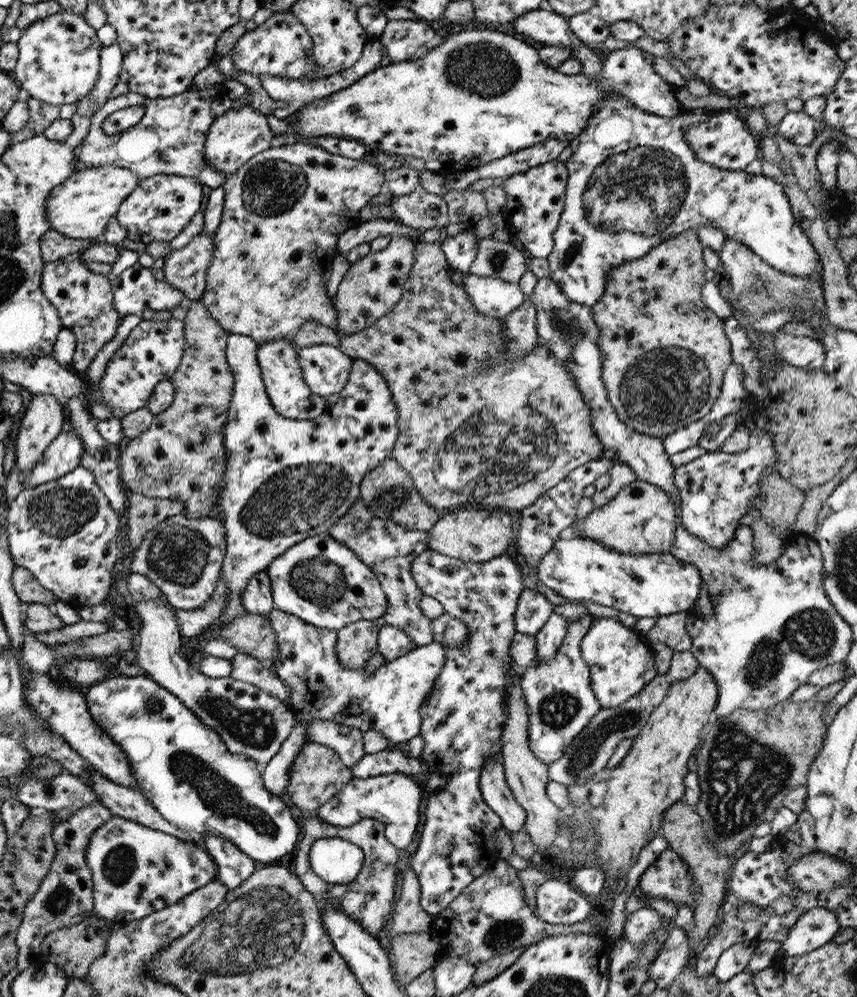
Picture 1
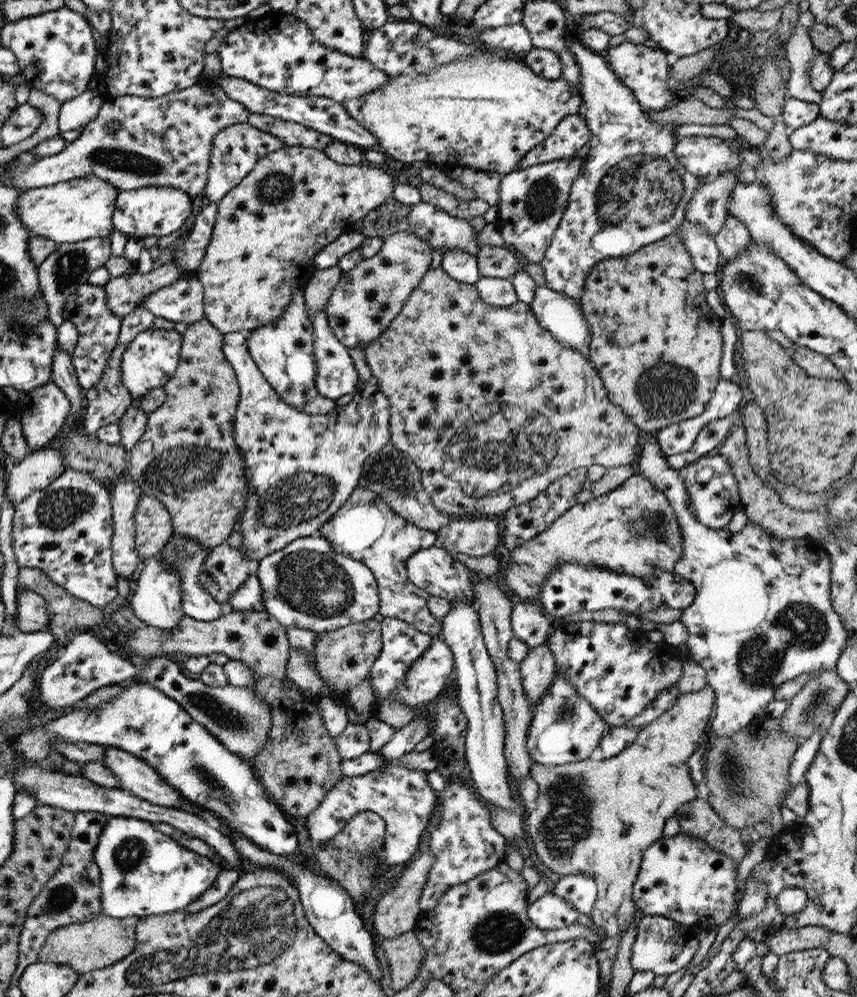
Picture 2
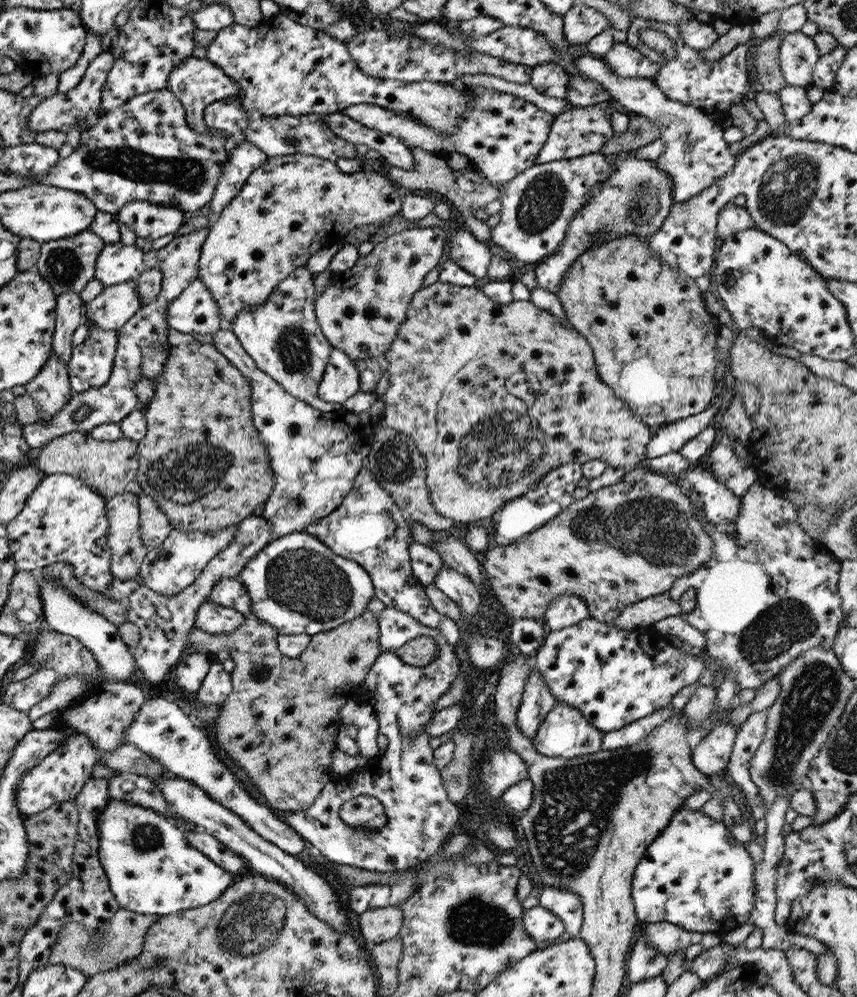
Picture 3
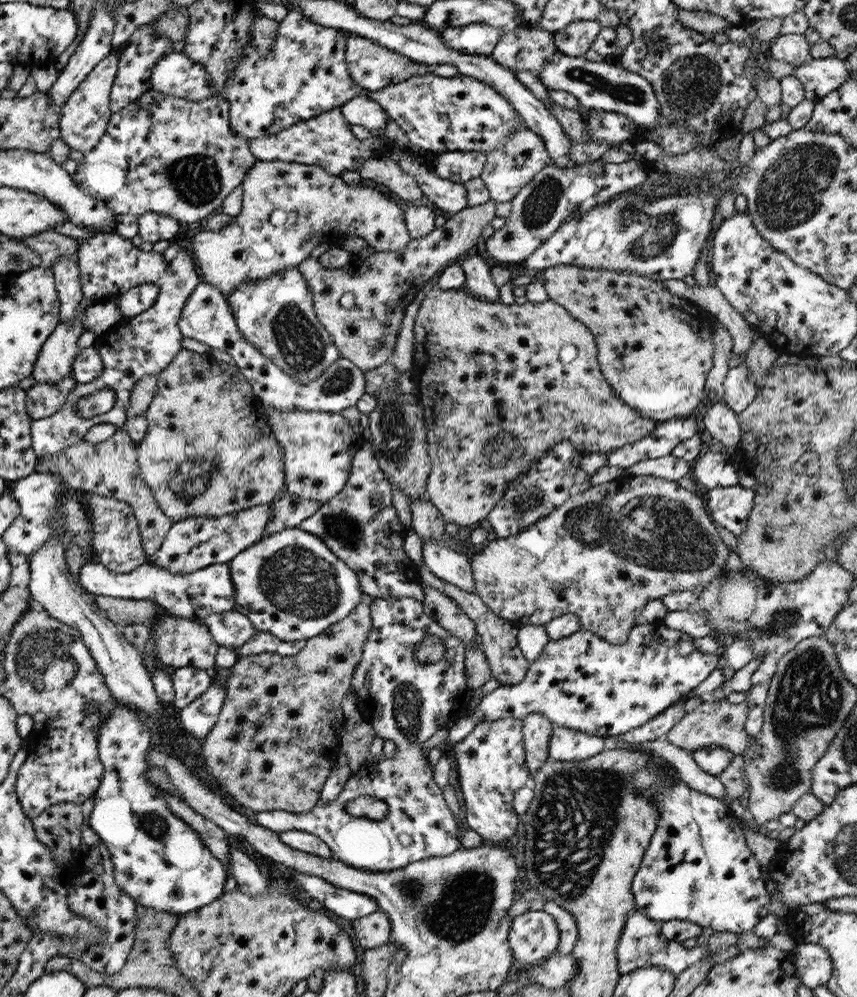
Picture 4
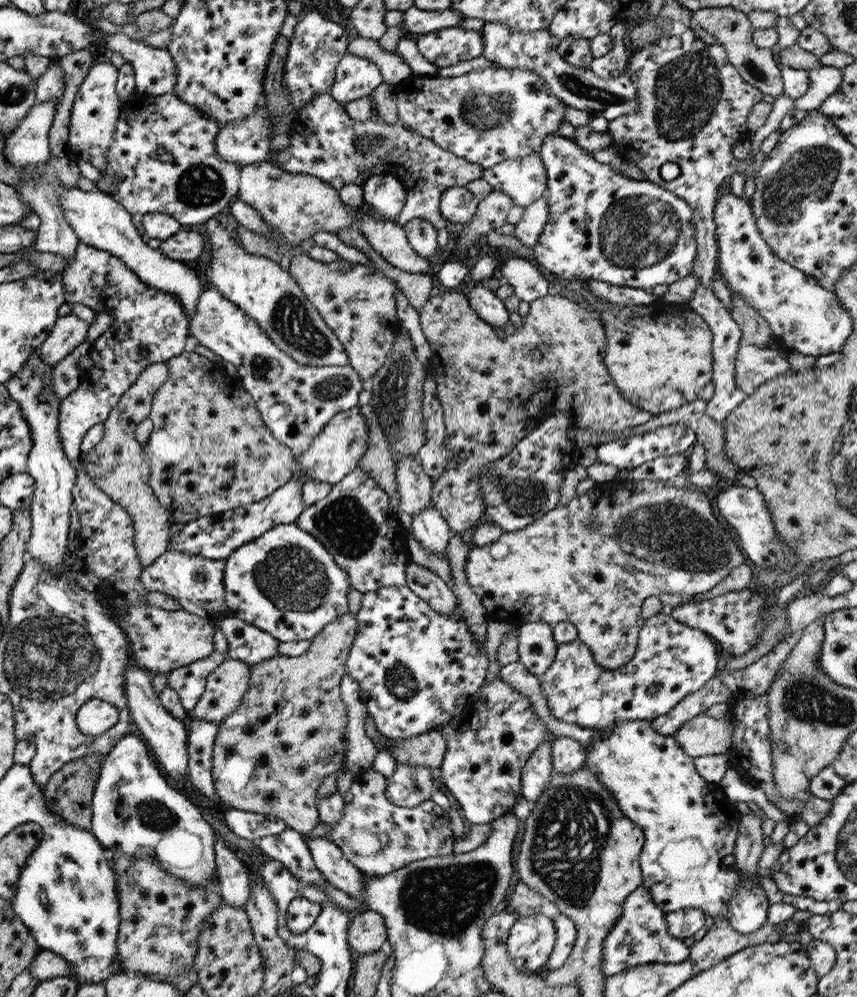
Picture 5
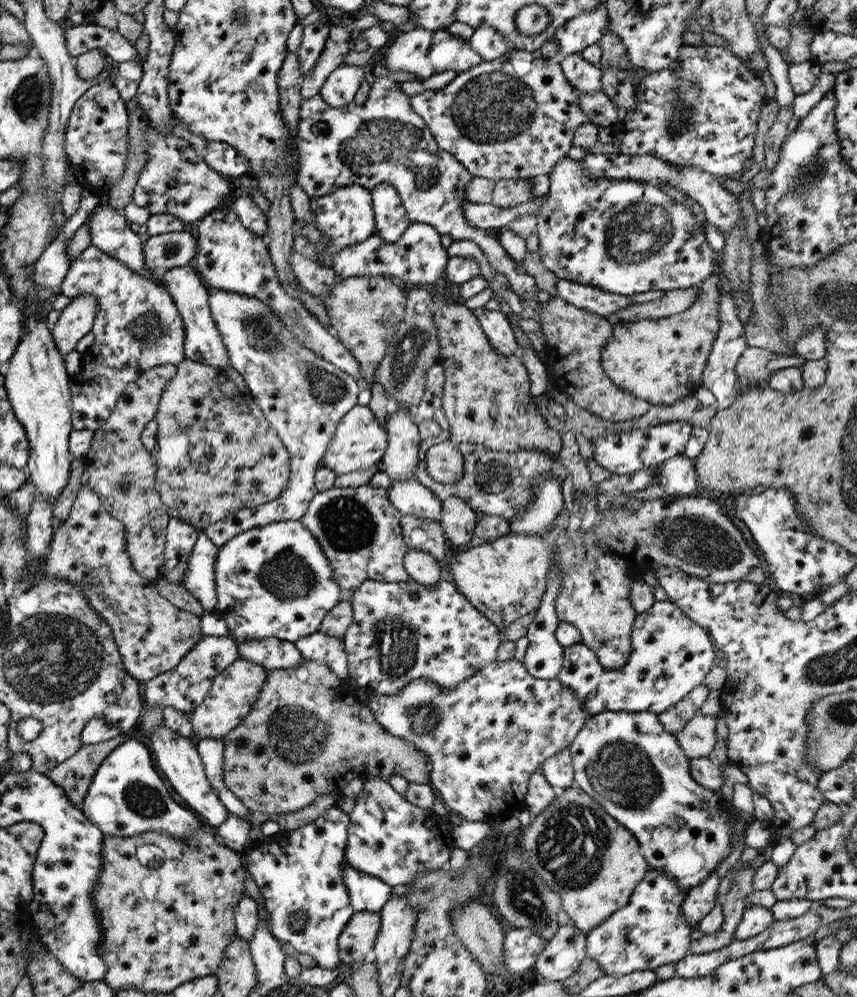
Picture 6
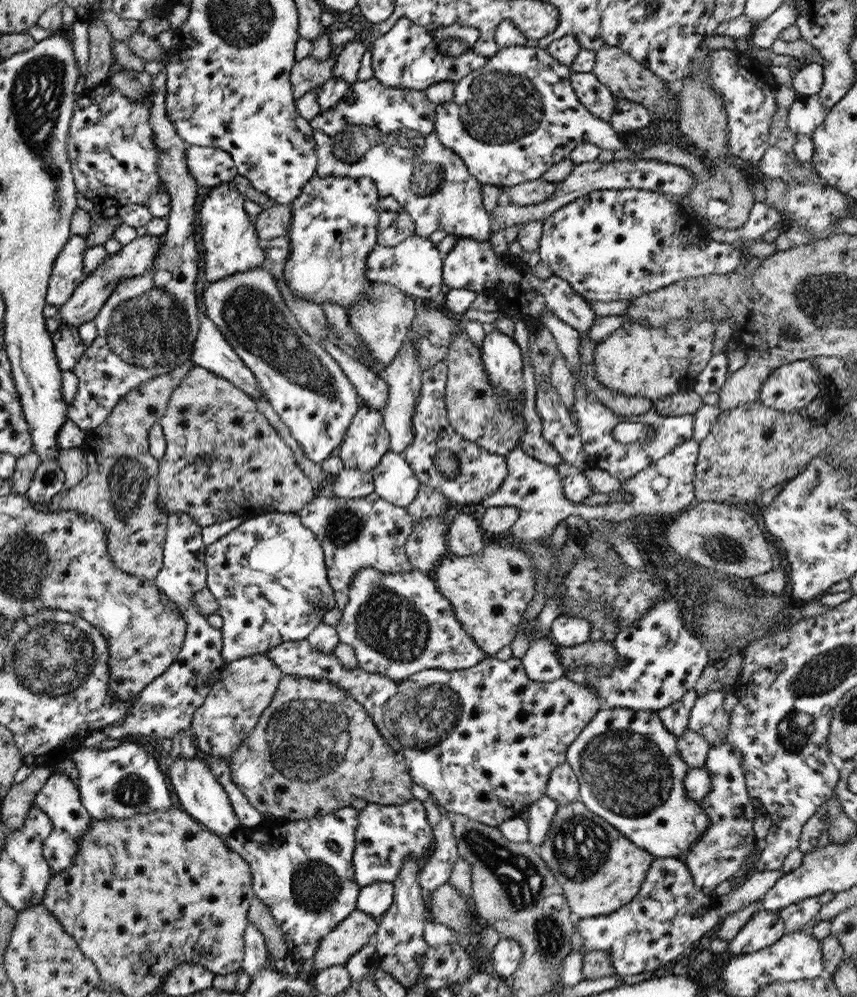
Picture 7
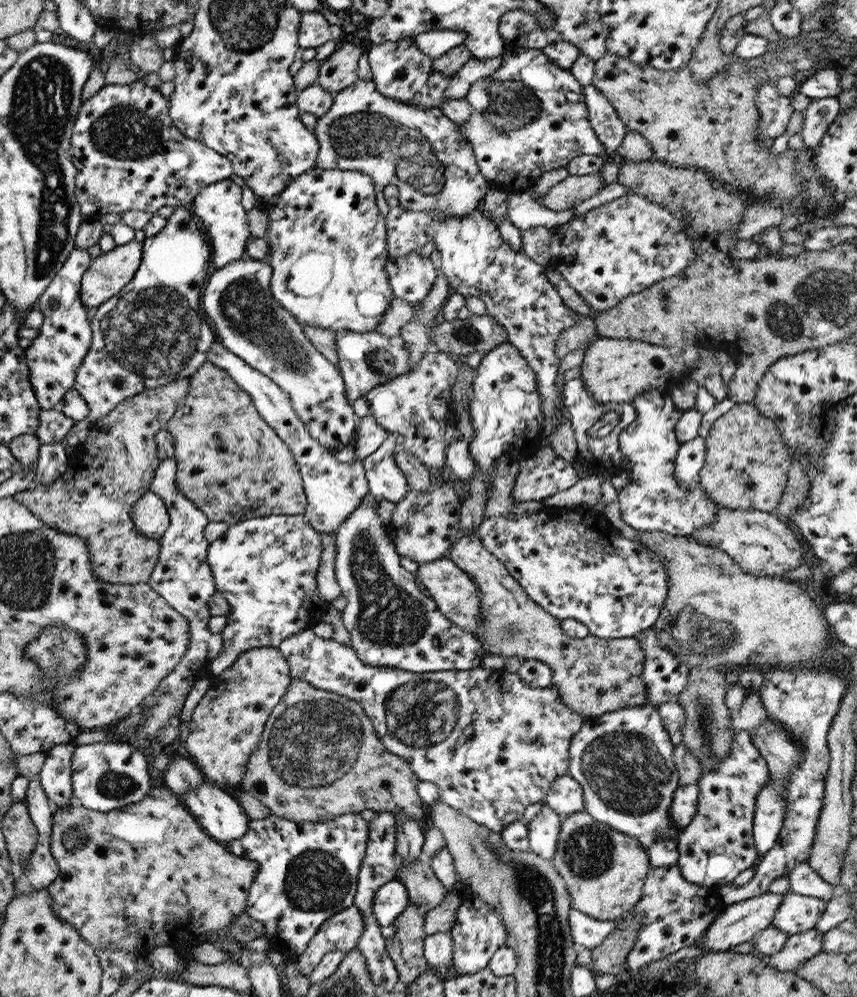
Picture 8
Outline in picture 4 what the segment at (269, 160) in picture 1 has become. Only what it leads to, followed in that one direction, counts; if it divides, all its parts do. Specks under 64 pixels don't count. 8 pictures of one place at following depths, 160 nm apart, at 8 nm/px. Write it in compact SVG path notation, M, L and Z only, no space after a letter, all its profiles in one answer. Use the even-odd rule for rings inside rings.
M255 160L251 168L246 170L240 187L240 211L237 216L233 216L233 221L221 229L199 231L187 238L185 246L198 264L201 281L214 286L224 297L229 296L232 288L238 287L242 282L254 283L274 272L296 267L309 257L311 249L319 244L339 247L345 237L361 237L373 249L396 252L404 248L410 239L403 220L403 202L374 184L362 182L358 186L347 186L339 176L325 172L321 167L275 160ZM273 210L285 212L287 216L283 224L273 226L269 223L269 214Z

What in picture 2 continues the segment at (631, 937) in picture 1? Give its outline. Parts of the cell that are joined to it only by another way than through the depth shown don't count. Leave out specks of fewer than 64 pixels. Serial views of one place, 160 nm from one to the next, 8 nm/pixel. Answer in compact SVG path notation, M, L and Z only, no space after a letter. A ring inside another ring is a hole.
M639 913L635 921L634 941L630 948L630 963L633 972L651 972L653 976L670 976L685 967L697 950L698 930L679 924L670 918L653 914Z

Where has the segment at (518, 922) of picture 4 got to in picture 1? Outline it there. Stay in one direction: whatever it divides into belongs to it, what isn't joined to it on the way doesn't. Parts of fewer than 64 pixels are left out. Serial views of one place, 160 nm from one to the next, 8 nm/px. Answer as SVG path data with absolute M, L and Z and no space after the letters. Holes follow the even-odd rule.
M547 879L535 891L535 914L548 924L573 924L585 916L587 902L566 879Z

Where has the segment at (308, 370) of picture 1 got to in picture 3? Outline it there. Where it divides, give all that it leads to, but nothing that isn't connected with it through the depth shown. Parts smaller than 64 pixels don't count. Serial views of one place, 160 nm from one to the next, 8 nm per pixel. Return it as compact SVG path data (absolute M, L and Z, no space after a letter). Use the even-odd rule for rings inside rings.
M332 348L316 390L317 396L325 403L341 405L358 391L358 386L355 362L344 352Z

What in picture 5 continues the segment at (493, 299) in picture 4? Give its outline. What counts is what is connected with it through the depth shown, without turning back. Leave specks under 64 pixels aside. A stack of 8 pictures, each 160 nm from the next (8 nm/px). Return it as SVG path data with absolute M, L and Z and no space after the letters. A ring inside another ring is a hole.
M475 282L466 300L474 309L475 314L487 324L499 328L508 323L508 313L503 306L503 301L498 300L494 292L486 288L483 282Z

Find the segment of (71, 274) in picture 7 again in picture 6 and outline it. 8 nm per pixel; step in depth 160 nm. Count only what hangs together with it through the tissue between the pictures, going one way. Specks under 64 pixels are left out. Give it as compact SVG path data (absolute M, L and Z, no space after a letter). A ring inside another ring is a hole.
M83 190L80 194L79 208L70 216L60 228L58 235L51 241L34 262L34 269L30 276L36 286L44 286L45 289L53 291L55 295L60 293L62 278L65 278L70 265L66 248L75 229L79 228L88 214L98 205L98 197Z

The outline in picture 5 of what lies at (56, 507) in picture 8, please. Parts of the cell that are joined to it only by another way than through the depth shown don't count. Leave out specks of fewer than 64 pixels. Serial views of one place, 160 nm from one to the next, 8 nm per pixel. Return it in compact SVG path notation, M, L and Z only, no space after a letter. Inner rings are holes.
M155 363L146 366L133 381L133 384L119 397L117 404L109 411L108 417L102 422L103 436L101 440L85 454L81 454L78 462L83 465L84 471L91 479L91 482L99 488L107 497L111 498L120 508L125 510L131 518L133 526L133 543L137 557L142 567L150 566L159 556L169 550L169 528L171 528L171 518L165 510L159 506L159 502L153 495L152 488L148 485L150 466L142 452L140 445L134 437L135 427L150 413L150 404L155 391L163 384L167 378L168 368L166 363Z

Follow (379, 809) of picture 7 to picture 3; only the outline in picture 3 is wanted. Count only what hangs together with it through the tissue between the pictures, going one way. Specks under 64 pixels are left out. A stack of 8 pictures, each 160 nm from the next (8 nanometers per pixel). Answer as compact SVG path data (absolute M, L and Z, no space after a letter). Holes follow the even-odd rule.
M384 606L377 619L379 630L379 650L375 660L371 663L369 670L362 680L361 689L369 706L374 710L378 722L378 734L387 737L388 743L384 753L375 758L367 760L367 764L357 771L335 776L329 781L318 794L309 808L302 811L293 811L280 819L295 829L307 842L308 846L317 855L325 857L332 863L352 866L364 871L376 873L390 873L392 870L403 870L415 867L417 864L436 859L441 854L441 846L445 840L456 832L457 818L459 812L454 802L451 802L443 788L440 774L432 763L432 748L430 747L430 734L424 731L424 724L436 713L434 702L450 687L459 672L459 660L453 653L453 647L445 643L441 632L435 628L427 628L419 624L412 616L405 614L393 607ZM427 636L435 640L438 655L433 662L425 666L409 666L403 664L397 656L396 650L403 644ZM359 795L369 795L376 798L384 808L386 823L375 832L368 833L363 830L349 830L347 823L344 823L338 815L339 807L346 800L354 799Z

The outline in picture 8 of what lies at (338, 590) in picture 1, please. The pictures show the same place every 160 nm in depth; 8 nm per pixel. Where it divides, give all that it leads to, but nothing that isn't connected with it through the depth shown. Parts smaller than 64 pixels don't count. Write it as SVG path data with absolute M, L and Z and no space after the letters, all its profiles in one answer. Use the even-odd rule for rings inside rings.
M302 514L269 515L243 520L229 525L223 536L209 543L206 560L215 588L229 603L230 612L220 633L222 650L208 664L211 674L217 676L248 648L277 647L285 638L321 623L321 617L330 607L316 588L316 574L320 564L322 543L319 534L307 524Z

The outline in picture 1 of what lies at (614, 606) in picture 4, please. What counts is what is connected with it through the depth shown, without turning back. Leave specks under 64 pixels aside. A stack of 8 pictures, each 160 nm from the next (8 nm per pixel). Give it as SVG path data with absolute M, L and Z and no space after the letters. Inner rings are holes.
M635 479L627 483L601 508L593 508L583 520L571 524L575 537L587 538L623 555L641 555L651 552L667 553L673 544L677 528L678 508L667 493L654 484Z

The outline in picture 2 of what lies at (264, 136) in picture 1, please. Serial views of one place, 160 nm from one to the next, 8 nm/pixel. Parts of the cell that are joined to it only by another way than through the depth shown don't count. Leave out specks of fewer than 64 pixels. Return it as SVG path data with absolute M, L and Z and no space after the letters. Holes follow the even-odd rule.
M238 122L220 130L213 137L211 153L209 153L209 168L204 188L208 202L216 203L221 200L244 176L247 176L257 161L263 159L269 152L284 146L282 140L276 136L271 136L268 132L263 132L247 122Z

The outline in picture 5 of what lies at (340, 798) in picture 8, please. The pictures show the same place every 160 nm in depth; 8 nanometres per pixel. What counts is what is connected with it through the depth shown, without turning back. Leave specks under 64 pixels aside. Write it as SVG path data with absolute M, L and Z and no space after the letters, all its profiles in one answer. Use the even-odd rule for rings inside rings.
M347 612L329 624L325 624L323 629L310 640L310 645L303 654L299 656L281 656L277 658L277 660L271 660L271 658L269 658L269 660L263 660L263 662L259 662L259 664L250 665L250 677L247 690L241 697L239 704L235 707L235 710L221 722L218 722L216 737L213 741L211 778L213 779L213 786L222 805L226 808L241 809L245 812L256 812L261 815L276 816L279 820L282 820L287 827L292 828L300 834L308 833L315 826L318 817L315 791L326 776L344 769L346 761L345 728L348 716L346 715L345 703L340 697L340 680L342 679L343 673L346 672L344 664L355 634L357 634L356 618L354 614ZM431 730L417 737L389 739L382 748L388 750L396 762L400 762L401 764L416 764L417 766L422 764L429 769L434 769L440 766L447 745L446 740L441 736L441 733L438 730Z

